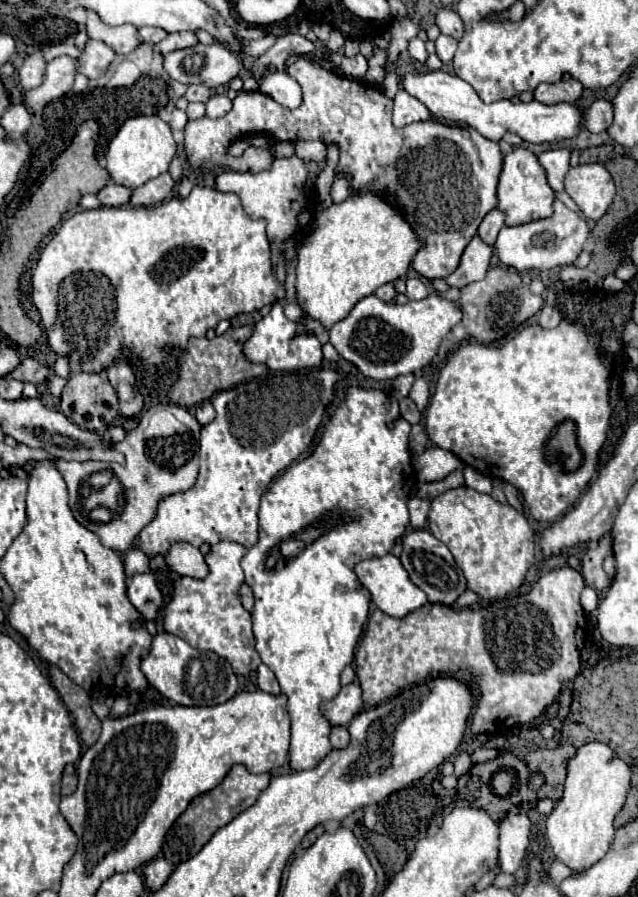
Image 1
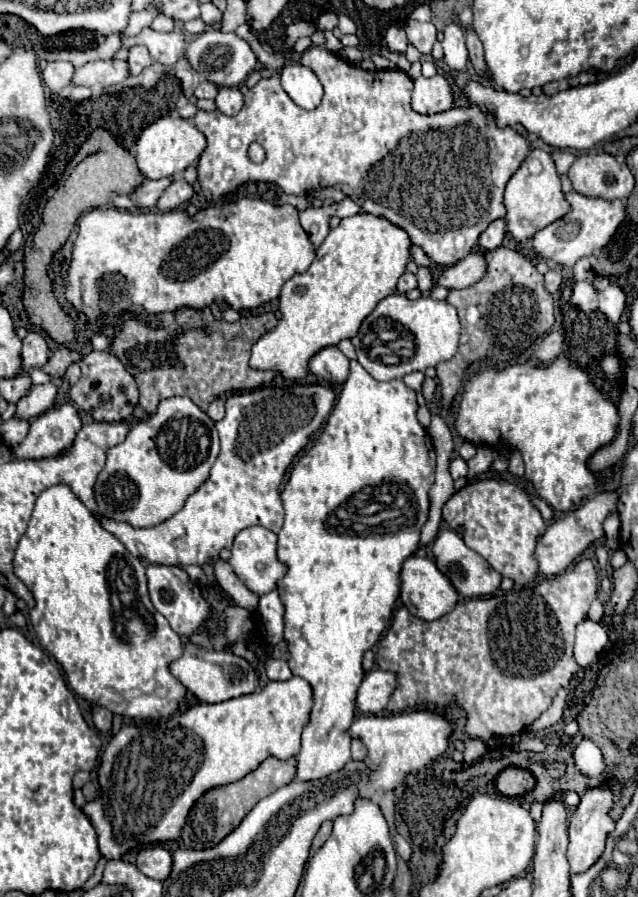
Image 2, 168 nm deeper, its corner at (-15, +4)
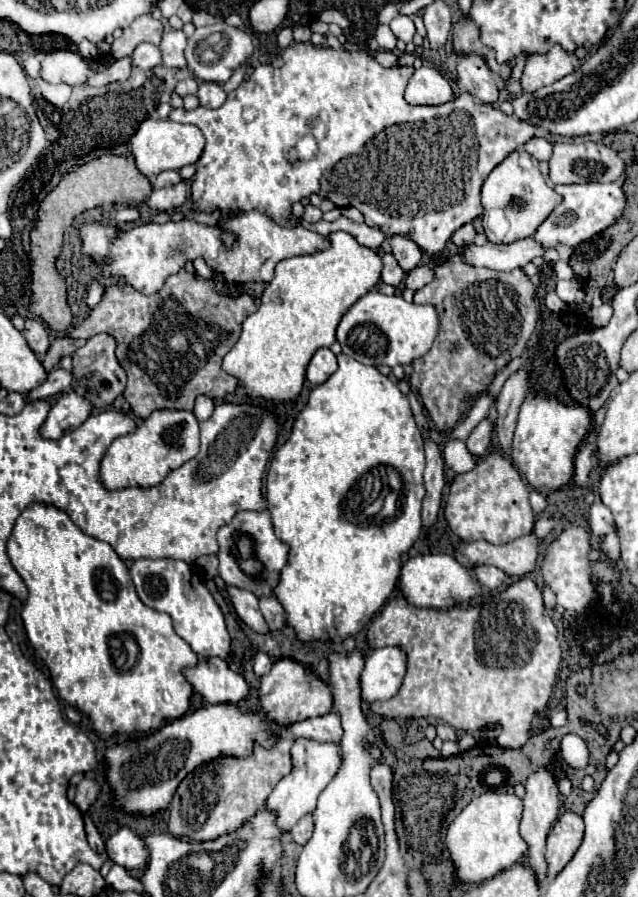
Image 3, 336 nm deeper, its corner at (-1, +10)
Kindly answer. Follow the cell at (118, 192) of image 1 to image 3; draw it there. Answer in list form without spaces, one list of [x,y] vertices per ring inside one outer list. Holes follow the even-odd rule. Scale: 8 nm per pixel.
[[[166,170],[166,172],[160,172],[150,184],[152,184],[152,188],[156,190],[156,188],[164,188],[164,186],[172,186],[172,184],[176,184],[178,180],[182,180],[180,176],[178,176],[178,172],[172,172],[172,170]]]

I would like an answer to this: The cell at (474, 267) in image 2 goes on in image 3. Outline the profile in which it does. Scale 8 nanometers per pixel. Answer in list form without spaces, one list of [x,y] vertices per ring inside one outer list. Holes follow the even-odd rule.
[[[420,264],[412,272],[408,272],[404,284],[406,284],[406,288],[420,290],[422,286],[426,286],[432,280],[434,280],[434,268],[432,266],[426,266],[426,264]]]

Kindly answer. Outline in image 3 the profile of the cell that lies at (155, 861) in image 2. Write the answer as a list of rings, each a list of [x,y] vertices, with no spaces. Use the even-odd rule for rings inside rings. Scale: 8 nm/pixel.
[[[120,828],[108,838],[106,852],[114,864],[124,866],[126,870],[144,868],[150,856],[146,842],[128,828]]]

